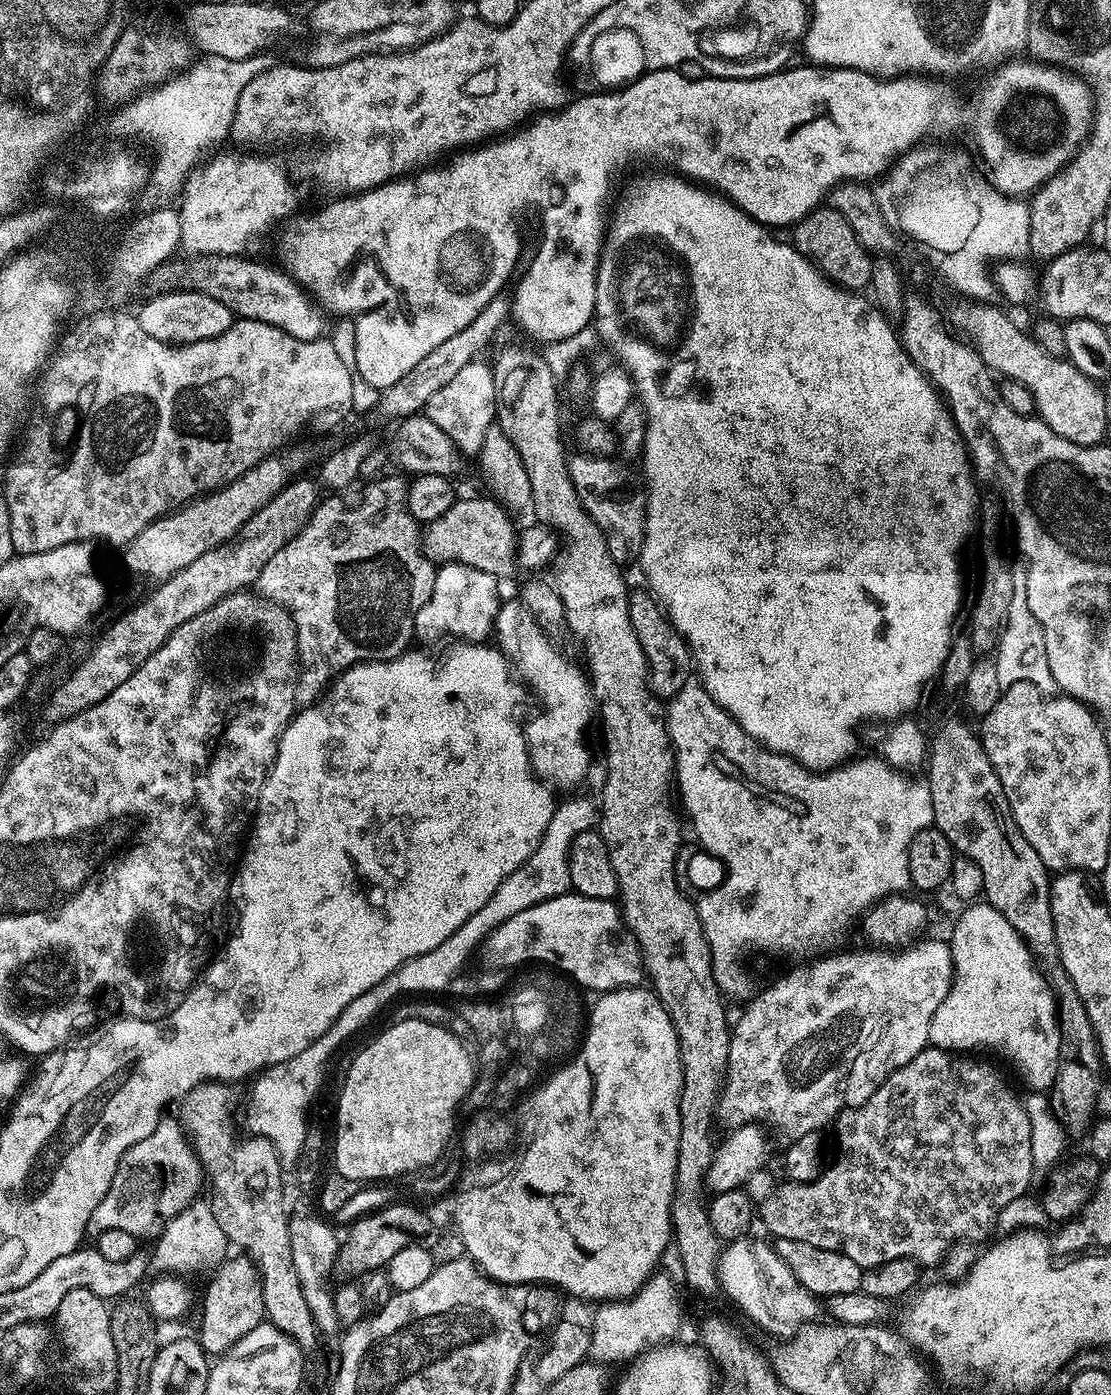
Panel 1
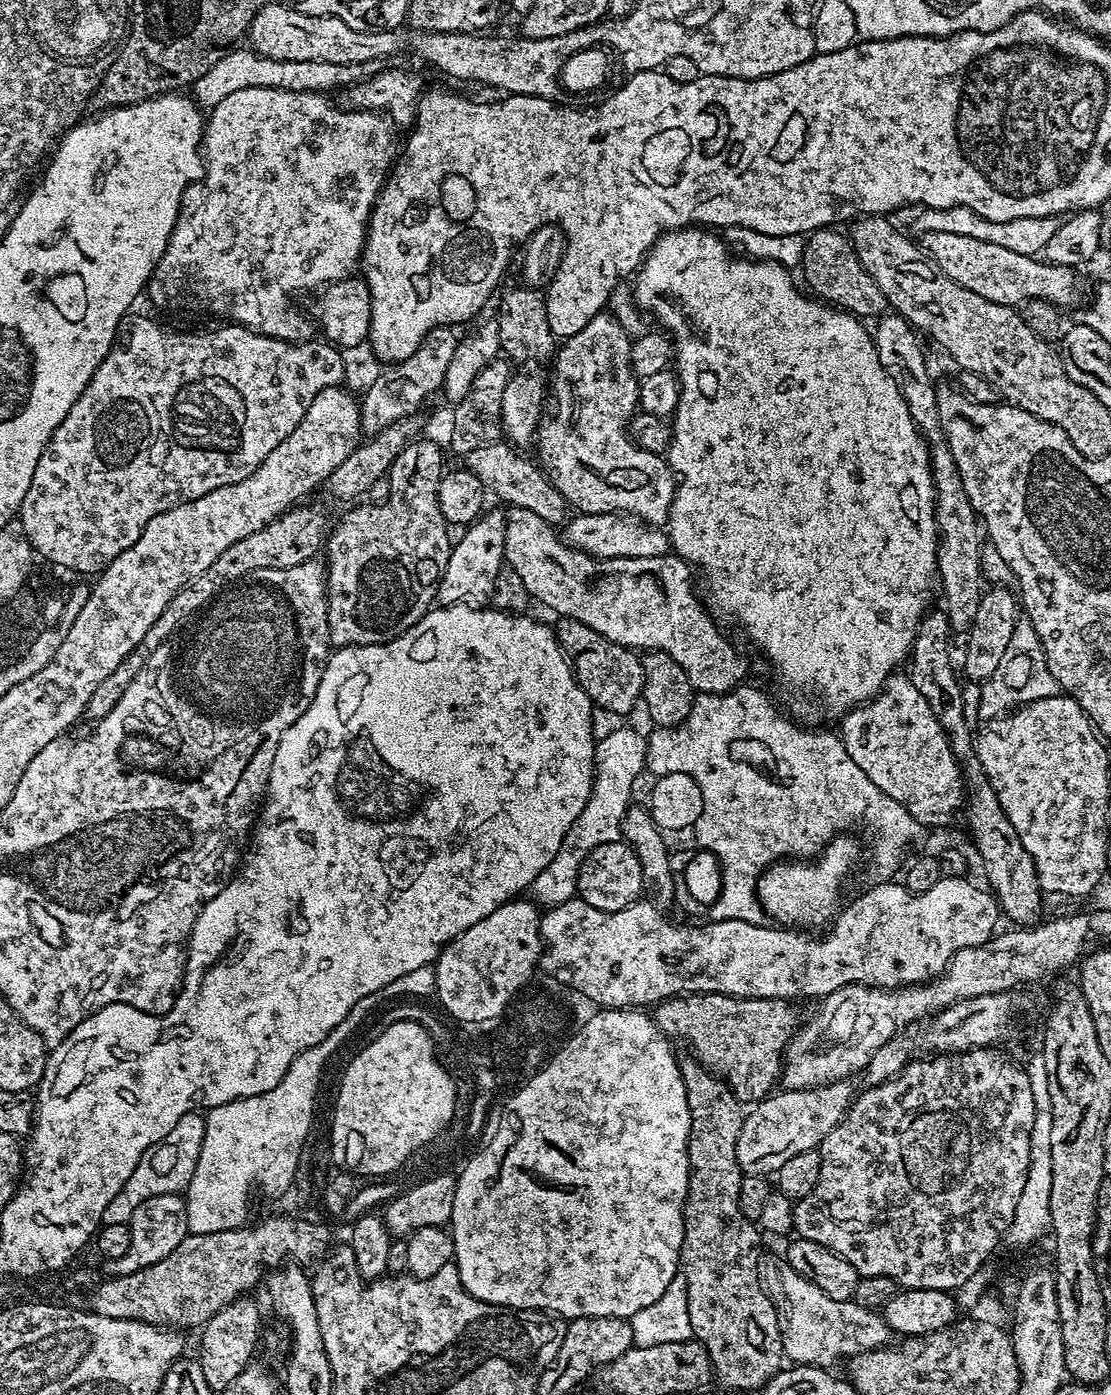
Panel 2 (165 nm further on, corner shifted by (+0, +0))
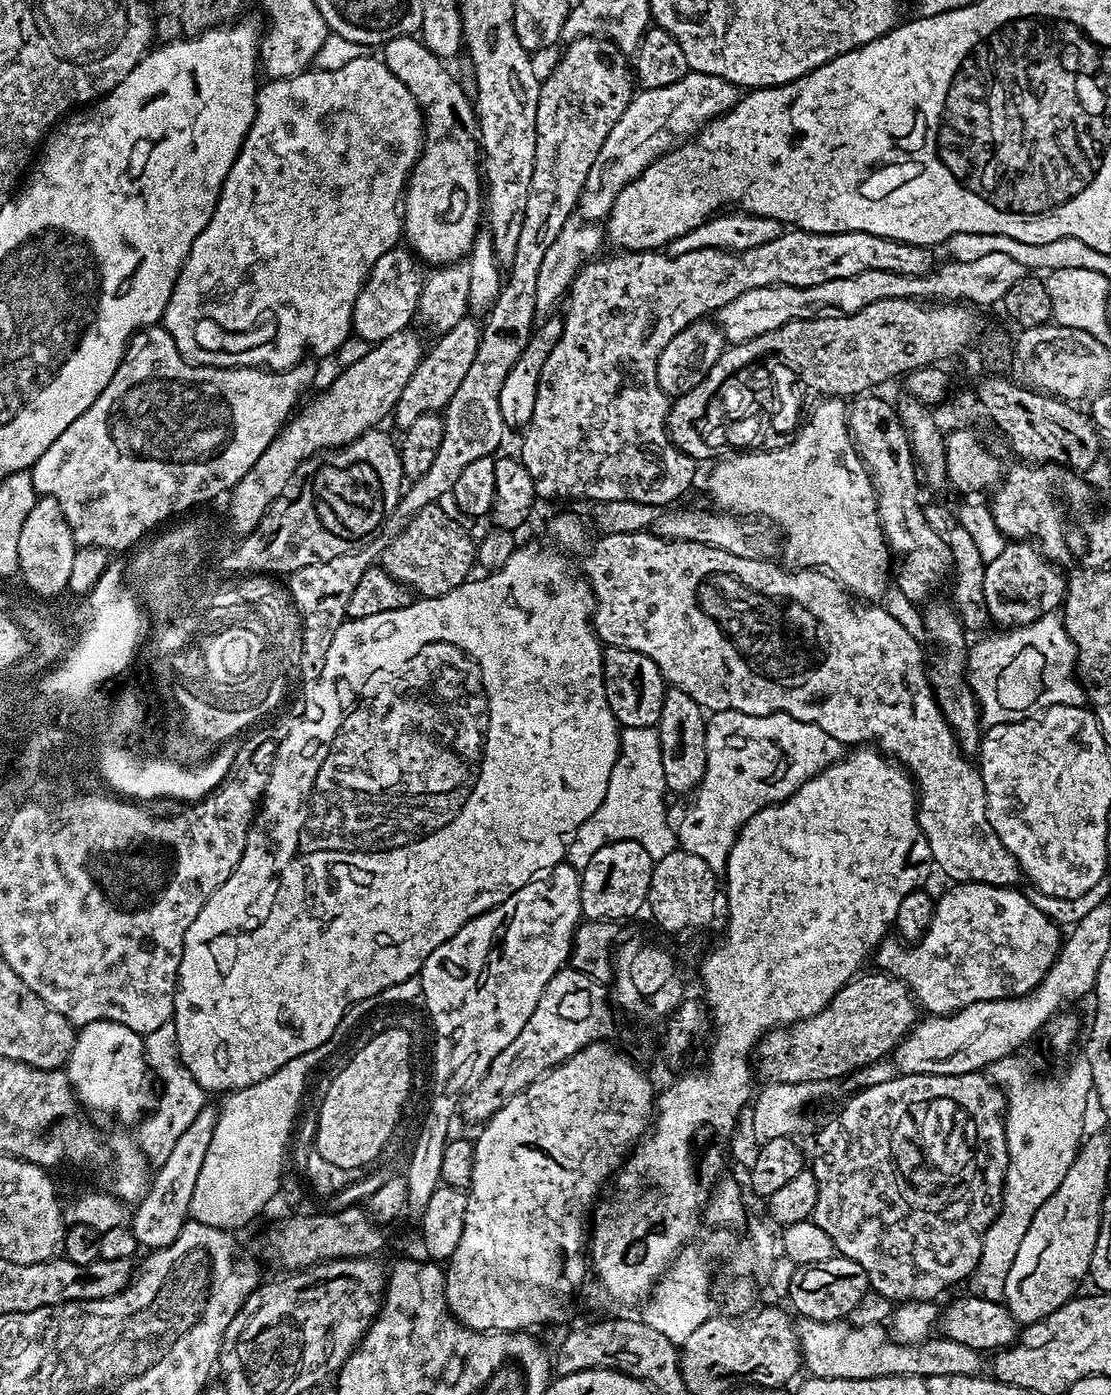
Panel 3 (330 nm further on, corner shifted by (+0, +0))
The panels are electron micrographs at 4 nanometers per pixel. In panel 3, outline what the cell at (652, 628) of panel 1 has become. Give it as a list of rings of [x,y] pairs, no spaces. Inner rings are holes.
[[[674,687],[664,693],[660,720],[656,732],[661,740],[662,774],[664,787],[669,793],[684,796],[695,793],[706,774],[706,723],[705,709],[698,706],[688,694]]]

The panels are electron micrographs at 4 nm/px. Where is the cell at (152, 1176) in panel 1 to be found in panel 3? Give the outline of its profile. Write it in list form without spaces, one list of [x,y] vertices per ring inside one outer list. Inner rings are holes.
[[[169,1022],[158,1026],[149,1036],[144,1037],[144,1054],[148,1057],[149,1069],[154,1073],[157,1081],[164,1080],[164,1085],[159,1085],[158,1095],[151,1112],[147,1113],[135,1125],[134,1139],[144,1152],[144,1159],[149,1165],[159,1166],[166,1162],[166,1158],[174,1150],[178,1137],[186,1131],[186,1126],[198,1118],[200,1111],[206,1106],[206,1093],[198,1082],[180,1063],[180,1049],[176,1047],[176,1026]]]

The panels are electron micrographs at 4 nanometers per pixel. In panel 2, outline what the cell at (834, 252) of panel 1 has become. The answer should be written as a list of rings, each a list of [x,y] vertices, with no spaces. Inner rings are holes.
[[[829,226],[817,228],[816,231],[807,233],[802,261],[805,282],[813,288],[811,291],[821,301],[840,310],[861,318],[883,316],[889,307],[888,300],[878,290],[874,278],[870,278],[870,274],[862,266],[862,262],[856,257],[851,239],[845,233],[843,236],[842,233],[835,232],[836,230],[835,227]]]

